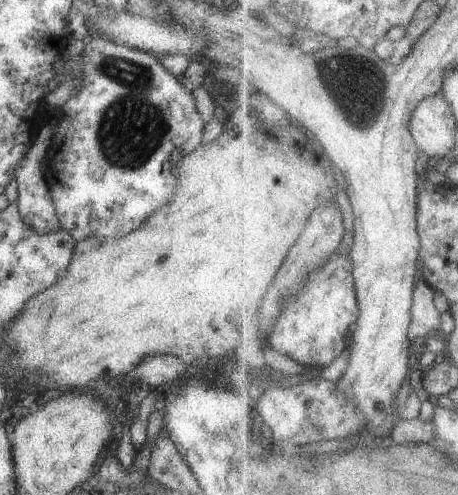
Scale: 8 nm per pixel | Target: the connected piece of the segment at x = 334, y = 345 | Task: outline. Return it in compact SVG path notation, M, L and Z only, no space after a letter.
M337 251L300 290L296 290L294 298L288 300L288 306L273 327L267 345L281 354L292 356L306 368L328 367L349 348L346 336L352 334L348 328L358 323L360 316L355 263L350 253Z

